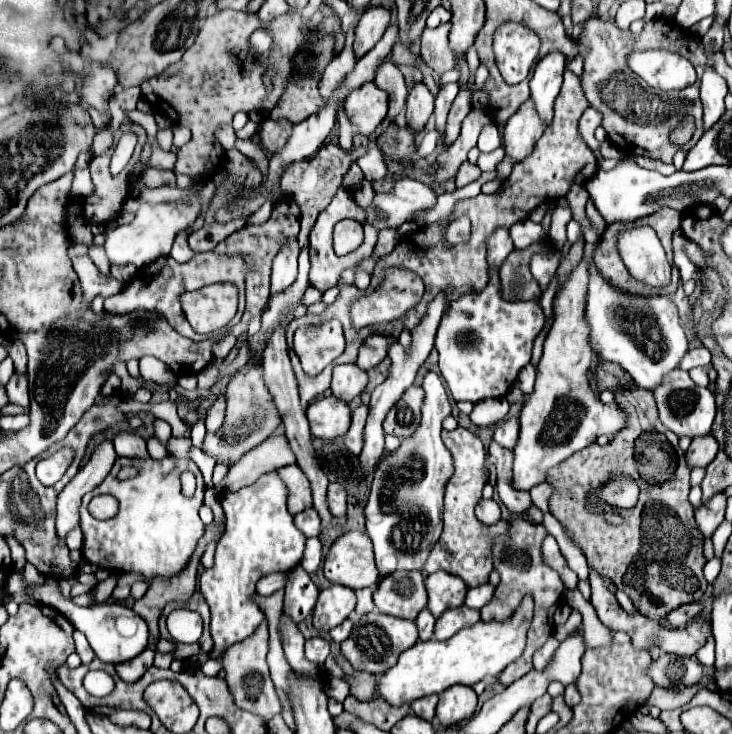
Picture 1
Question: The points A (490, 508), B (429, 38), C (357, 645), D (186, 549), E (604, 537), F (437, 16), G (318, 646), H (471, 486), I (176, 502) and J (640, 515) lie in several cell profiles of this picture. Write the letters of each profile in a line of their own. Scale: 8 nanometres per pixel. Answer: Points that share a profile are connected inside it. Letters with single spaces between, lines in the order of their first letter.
A
B
C
D I
E J
F
G
H

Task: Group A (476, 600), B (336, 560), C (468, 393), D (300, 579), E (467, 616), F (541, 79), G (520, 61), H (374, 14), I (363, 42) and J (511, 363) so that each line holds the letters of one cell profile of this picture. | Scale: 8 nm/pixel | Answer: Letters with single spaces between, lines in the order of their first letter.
A
B
C J
D
E
F
G
H I

